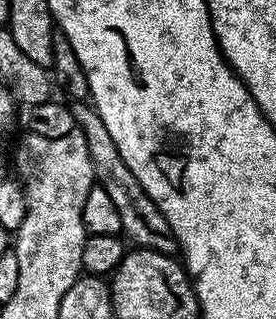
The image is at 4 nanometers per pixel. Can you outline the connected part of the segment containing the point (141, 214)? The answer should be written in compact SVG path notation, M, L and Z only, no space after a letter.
M82 100L75 101L72 109L75 127L81 130L84 140L88 140L88 156L92 160L95 183L100 188L104 188L104 192L108 192L108 197L116 207L122 225L122 234L135 247L155 250L171 256L177 255L179 253L178 241L168 220L160 212L158 205L146 195L140 180L136 180L136 176L132 176L132 168L128 168L128 164L124 164L124 156L120 156L120 148L116 148L116 140L112 140L108 128L104 128L104 120L100 120L97 110L93 105Z

